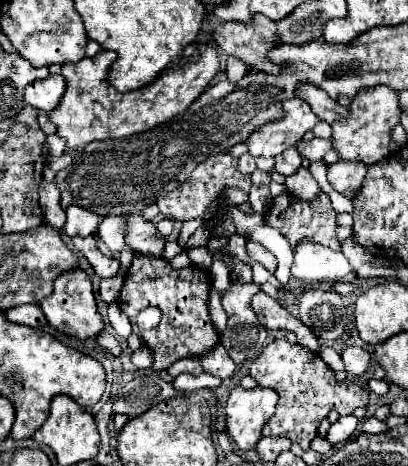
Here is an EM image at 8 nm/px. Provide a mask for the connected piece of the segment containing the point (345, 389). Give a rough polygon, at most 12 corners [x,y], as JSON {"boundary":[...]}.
{"boundary":[[275,338],[249,368],[279,394],[263,436],[309,450],[321,420],[369,392]]}

